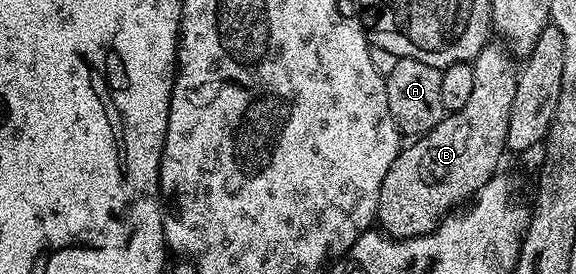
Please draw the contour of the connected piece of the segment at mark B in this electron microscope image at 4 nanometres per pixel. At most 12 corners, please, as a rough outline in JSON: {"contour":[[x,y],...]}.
{"contour":[[489,43],[473,95],[385,171],[377,225],[432,233],[500,172],[516,58]]}

